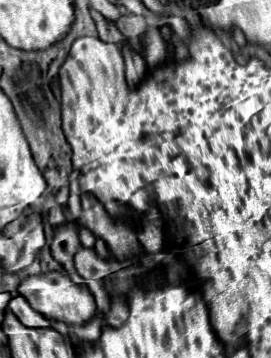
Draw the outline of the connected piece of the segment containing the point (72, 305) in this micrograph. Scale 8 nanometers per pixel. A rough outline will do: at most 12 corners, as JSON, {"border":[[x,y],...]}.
{"border":[[62,272],[28,276],[18,292],[50,320],[96,316],[86,284]]}

